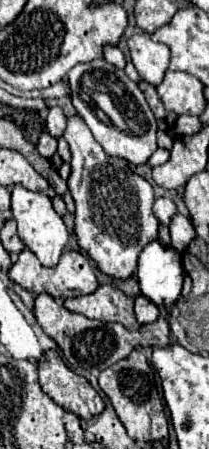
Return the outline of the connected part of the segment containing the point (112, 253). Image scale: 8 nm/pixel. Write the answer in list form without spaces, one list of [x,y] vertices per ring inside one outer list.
[[[80,116],[68,120],[64,138],[72,152],[68,188],[76,204],[74,234],[78,246],[96,262],[102,274],[116,280],[128,280],[136,272],[138,252],[142,252],[150,240],[158,238],[158,220],[152,212],[154,190],[148,180],[128,168],[126,160],[106,156]]]

